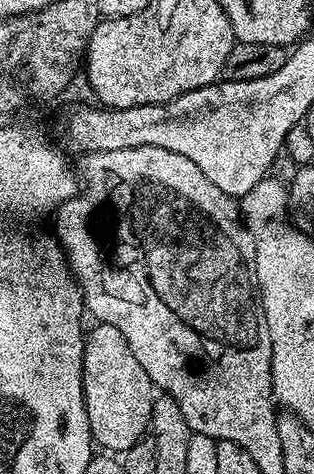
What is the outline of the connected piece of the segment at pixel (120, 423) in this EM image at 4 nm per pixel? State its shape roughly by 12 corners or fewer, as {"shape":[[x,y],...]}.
{"shape":[[108,323],[84,336],[92,440],[140,442],[155,387]]}

